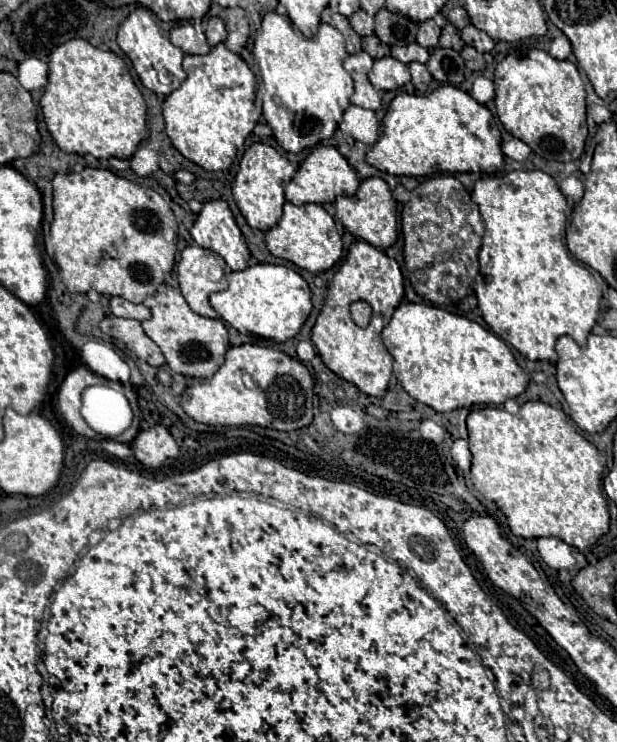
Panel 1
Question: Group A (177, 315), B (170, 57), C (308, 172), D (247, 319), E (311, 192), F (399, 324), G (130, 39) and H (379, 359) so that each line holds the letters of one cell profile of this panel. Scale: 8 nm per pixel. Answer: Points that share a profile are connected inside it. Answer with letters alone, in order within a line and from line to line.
A
B G
C E
D
F
H

